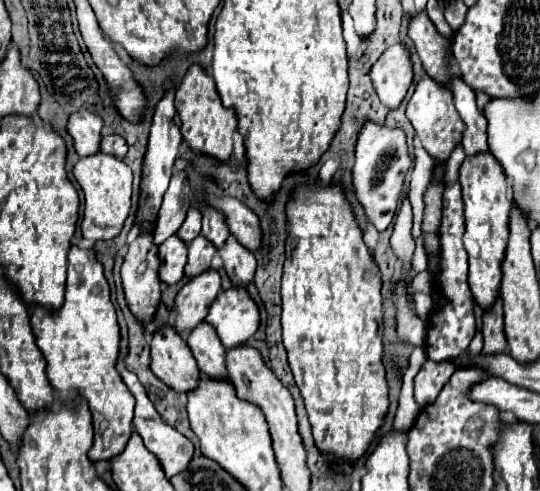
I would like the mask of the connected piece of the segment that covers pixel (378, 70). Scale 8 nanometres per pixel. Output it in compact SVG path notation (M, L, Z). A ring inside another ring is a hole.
M401 45L389 47L375 61L369 77L373 81L373 87L381 103L387 105L389 109L397 109L413 81L413 67L411 67L409 51Z

